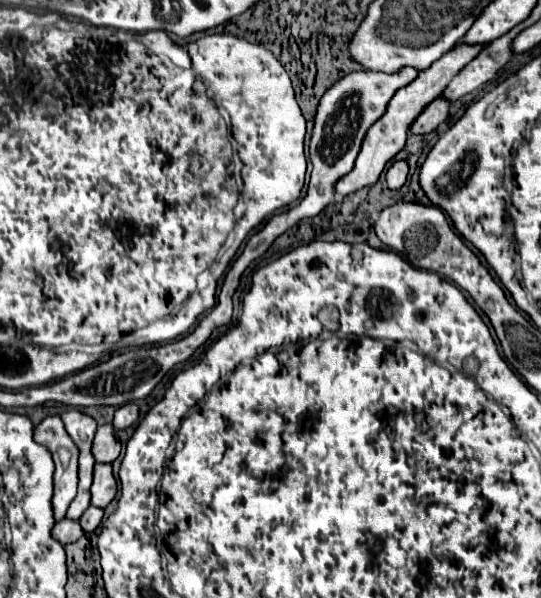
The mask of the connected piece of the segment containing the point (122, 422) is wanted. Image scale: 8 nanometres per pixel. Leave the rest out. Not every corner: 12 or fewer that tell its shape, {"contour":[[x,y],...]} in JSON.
{"contour":[[128,402],[116,410],[112,424],[128,428],[138,420],[138,404]]}

